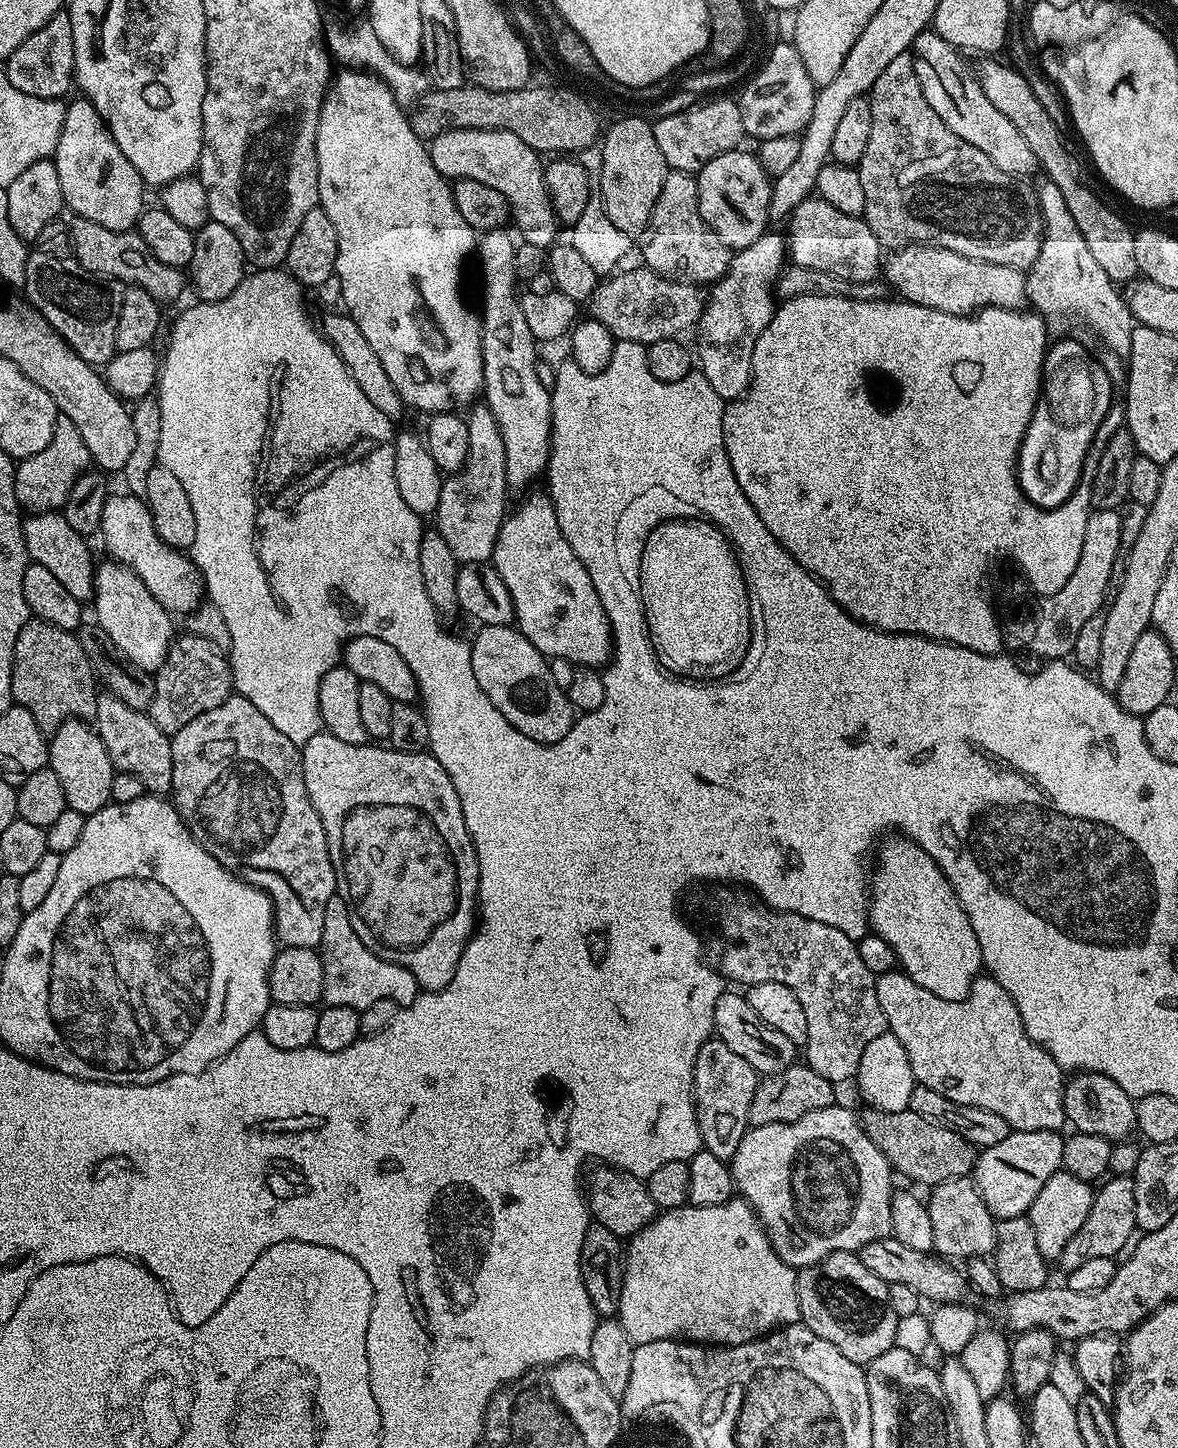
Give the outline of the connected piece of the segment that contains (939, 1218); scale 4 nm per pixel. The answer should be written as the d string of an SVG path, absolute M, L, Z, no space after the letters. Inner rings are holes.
M968 1176L950 1178L935 1185L926 1196L930 1226L934 1229L934 1249L941 1257L987 1257L996 1251L996 1220L982 1194Z

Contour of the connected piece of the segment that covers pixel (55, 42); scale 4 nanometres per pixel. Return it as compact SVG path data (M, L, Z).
M62 10L46 22L30 38L14 50L6 61L10 86L14 90L22 90L22 94L30 94L34 98L46 98L47 100L59 100L67 97L68 87L73 87L72 63L74 62L74 34L70 30L70 18L67 11Z

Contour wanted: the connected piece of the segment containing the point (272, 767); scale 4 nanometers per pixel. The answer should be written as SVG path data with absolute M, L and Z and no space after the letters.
M239 694L229 695L218 706L206 710L206 714L198 714L182 730L178 730L176 735L171 737L172 761L174 770L172 771L172 791L170 799L176 805L178 814L184 820L184 825L190 830L190 834L206 851L212 855L223 868L233 872L235 876L253 884L255 888L261 888L272 900L274 909L274 936L285 948L316 948L322 938L322 922L326 918L326 902L330 902L332 896L337 895L336 875L334 866L330 862L330 850L326 846L326 830L322 830L322 818L318 818L318 810L310 802L310 794L306 790L304 781L304 757L301 749L286 734L281 734L277 728L270 723L270 718L254 706L245 696Z

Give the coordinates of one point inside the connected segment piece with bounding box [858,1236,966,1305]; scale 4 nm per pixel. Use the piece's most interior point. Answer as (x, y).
(928, 1274)

